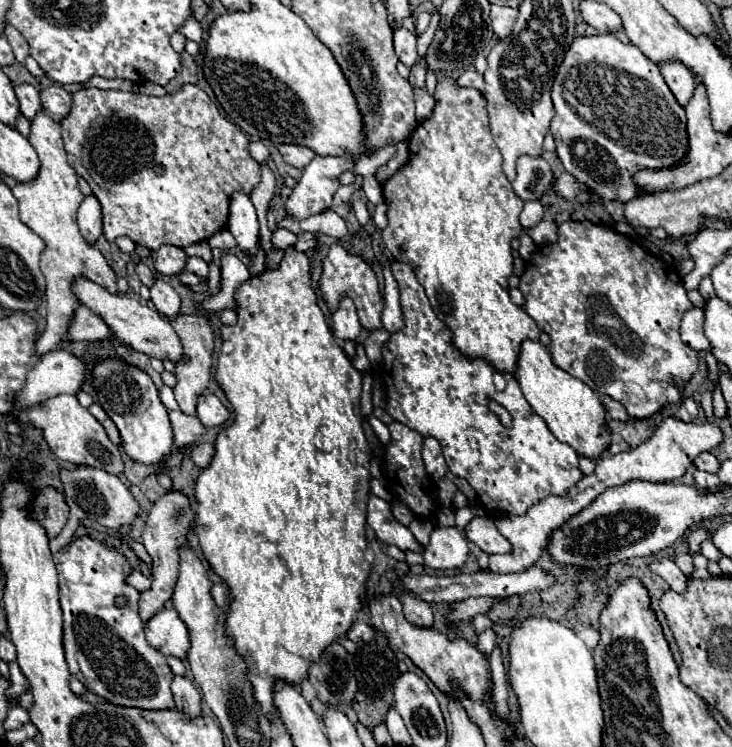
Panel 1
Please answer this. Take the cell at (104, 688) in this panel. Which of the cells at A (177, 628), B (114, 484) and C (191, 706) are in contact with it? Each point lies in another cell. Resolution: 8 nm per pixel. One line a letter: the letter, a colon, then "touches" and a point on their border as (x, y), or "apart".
A: touches (150, 644)
B: touches (64, 546)
C: touches (172, 692)

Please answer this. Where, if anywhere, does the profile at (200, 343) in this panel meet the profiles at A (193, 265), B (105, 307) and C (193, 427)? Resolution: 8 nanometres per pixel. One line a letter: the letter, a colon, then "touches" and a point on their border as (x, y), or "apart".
A: apart
B: touches (181, 343)
C: touches (187, 413)

